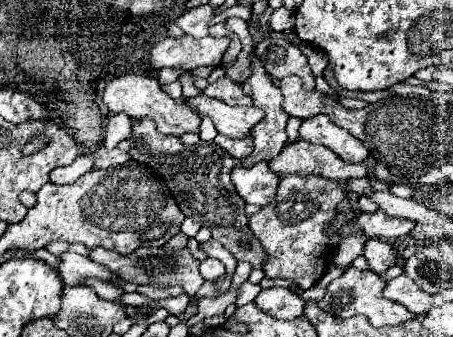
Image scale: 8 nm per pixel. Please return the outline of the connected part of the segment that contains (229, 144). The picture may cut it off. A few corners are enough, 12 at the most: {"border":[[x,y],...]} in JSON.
{"border":[[217,134],[219,144],[233,158],[253,152],[253,138],[233,140]]}

